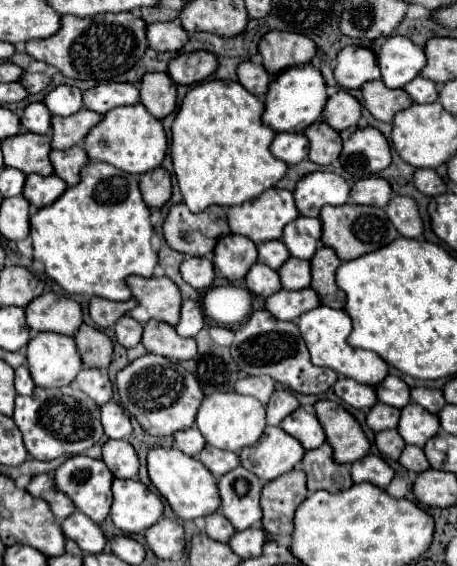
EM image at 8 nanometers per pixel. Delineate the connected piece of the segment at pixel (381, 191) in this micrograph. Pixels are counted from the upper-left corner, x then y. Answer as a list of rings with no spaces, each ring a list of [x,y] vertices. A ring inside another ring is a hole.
[[[366,177],[352,185],[352,203],[358,205],[376,205],[384,207],[392,197],[392,187],[382,177]]]

